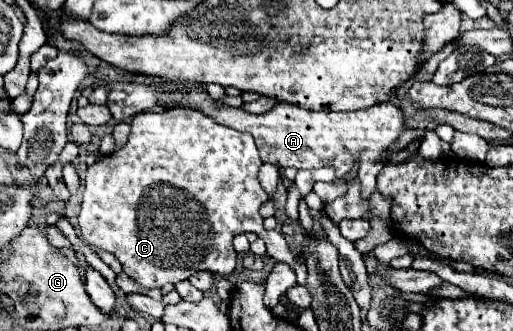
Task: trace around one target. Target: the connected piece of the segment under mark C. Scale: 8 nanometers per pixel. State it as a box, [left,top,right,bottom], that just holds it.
[79,108,295,290]

